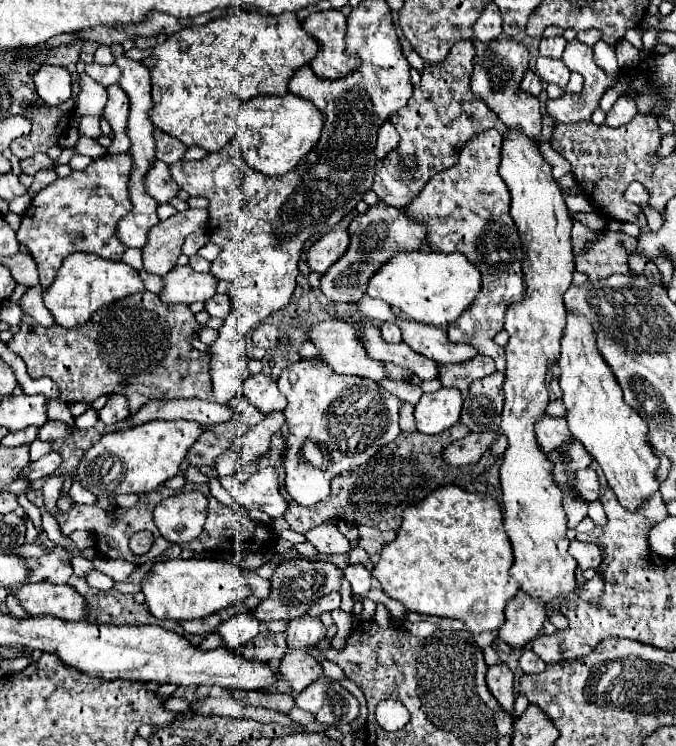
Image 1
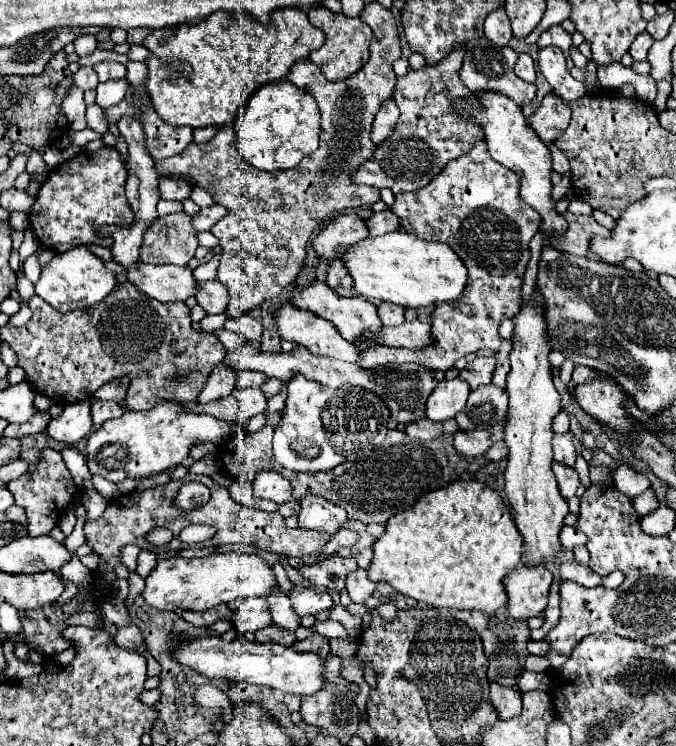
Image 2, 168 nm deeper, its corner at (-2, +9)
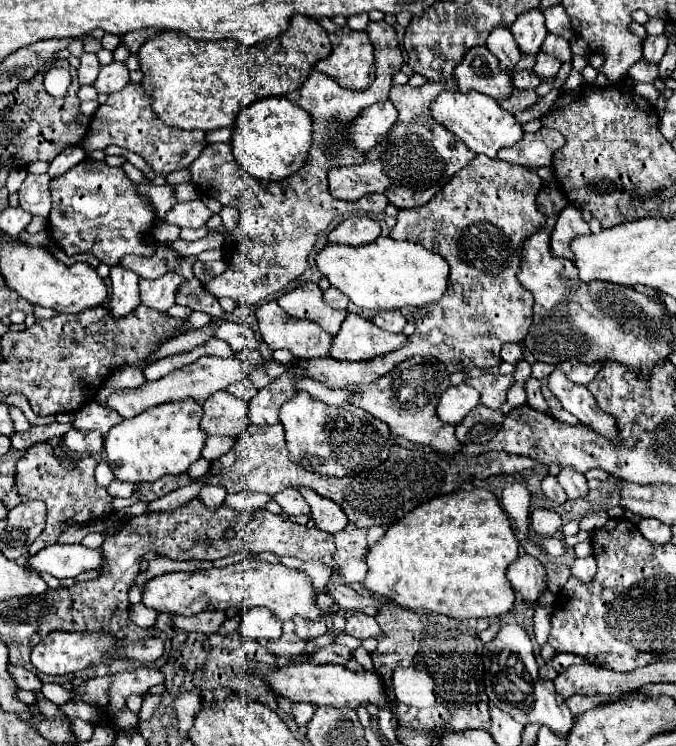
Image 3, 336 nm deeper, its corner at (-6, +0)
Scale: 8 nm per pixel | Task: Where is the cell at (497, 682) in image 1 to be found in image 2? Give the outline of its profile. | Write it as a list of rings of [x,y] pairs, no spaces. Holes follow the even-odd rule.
[[[491,682],[491,702],[499,710],[501,720],[509,720],[521,714],[521,690],[517,686],[503,686],[499,682]]]

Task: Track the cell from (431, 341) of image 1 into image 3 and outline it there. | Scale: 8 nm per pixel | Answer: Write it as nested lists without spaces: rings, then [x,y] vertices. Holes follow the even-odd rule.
[[[347,313],[337,335],[333,335],[329,357],[339,361],[365,361],[403,347],[403,333],[387,333],[357,313]]]

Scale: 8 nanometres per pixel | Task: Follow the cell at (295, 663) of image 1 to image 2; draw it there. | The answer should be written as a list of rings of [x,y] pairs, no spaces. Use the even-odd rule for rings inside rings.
[[[313,634],[311,638],[305,638],[305,640],[295,642],[293,648],[295,648],[297,652],[315,652],[315,654],[319,654],[321,658],[327,658],[327,654],[329,654],[329,640],[327,640],[325,636]]]

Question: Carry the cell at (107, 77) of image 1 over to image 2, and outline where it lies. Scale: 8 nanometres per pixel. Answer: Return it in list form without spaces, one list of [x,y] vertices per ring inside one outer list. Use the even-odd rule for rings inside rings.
[[[99,62],[93,68],[99,74],[99,82],[107,82],[107,80],[125,76],[125,66],[119,62]]]

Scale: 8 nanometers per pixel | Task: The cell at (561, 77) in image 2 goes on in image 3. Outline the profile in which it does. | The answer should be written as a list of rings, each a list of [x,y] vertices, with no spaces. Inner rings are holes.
[[[539,53],[537,55],[537,63],[533,65],[533,71],[539,75],[539,77],[555,77],[557,71],[561,67],[561,61],[547,55],[547,53]]]

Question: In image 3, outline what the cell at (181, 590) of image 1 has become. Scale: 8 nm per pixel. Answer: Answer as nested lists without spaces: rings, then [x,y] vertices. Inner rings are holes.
[[[249,561],[249,563],[237,563],[237,565],[229,565],[223,569],[201,569],[201,571],[187,571],[187,573],[163,573],[159,577],[149,579],[143,585],[143,599],[141,603],[145,607],[157,609],[159,613],[169,613],[169,615],[197,615],[201,611],[213,611],[213,609],[221,609],[227,611],[231,607],[235,609],[251,609],[251,607],[267,607],[271,609],[281,621],[289,621],[293,617],[303,617],[309,621],[321,621],[325,617],[335,617],[337,613],[333,613],[331,609],[321,609],[317,605],[317,589],[313,587],[313,581],[309,575],[305,575],[303,571],[297,569],[289,569],[283,565],[271,565],[271,563],[257,563],[257,561]]]

